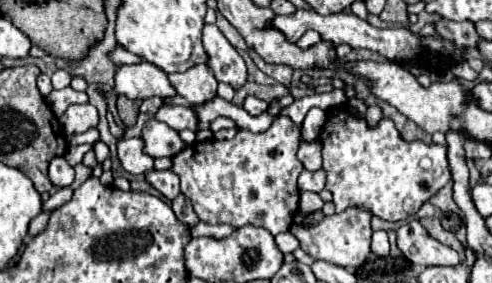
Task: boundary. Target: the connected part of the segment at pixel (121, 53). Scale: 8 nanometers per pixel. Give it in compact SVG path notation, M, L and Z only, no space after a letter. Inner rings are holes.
M117 45L113 51L109 51L109 59L111 59L115 65L123 65L123 63L139 63L139 61L141 61L141 57L129 53L127 49L123 49L123 47L119 47L119 45Z

